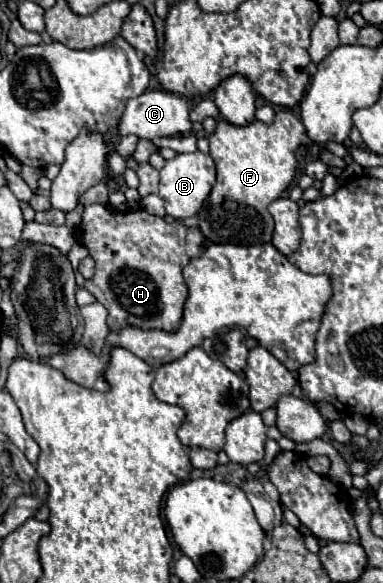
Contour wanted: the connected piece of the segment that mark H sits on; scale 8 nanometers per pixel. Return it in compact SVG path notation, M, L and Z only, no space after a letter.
M88 205L78 225L78 237L96 261L96 273L86 289L108 309L112 331L124 325L160 327L164 331L178 327L188 295L182 267L190 257L200 255L206 243L198 227L184 227L180 221L166 223L144 209L112 211L104 205Z

